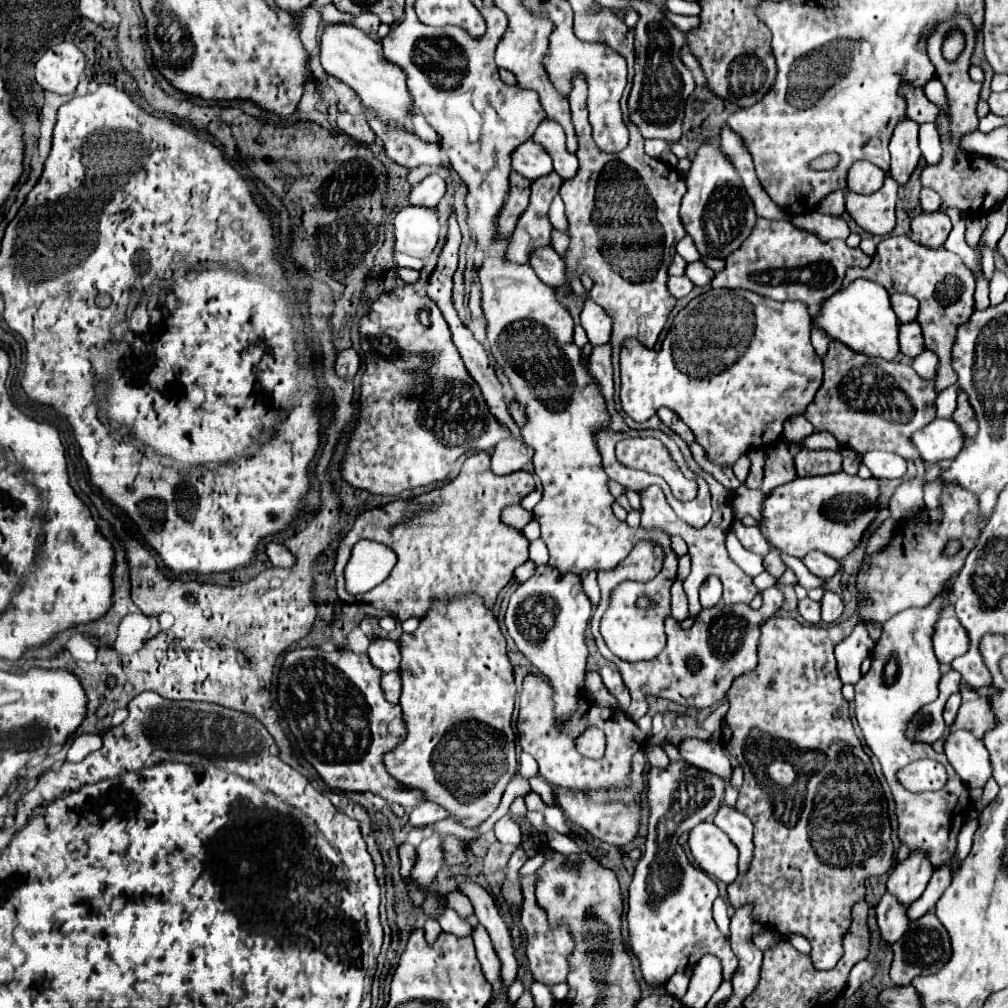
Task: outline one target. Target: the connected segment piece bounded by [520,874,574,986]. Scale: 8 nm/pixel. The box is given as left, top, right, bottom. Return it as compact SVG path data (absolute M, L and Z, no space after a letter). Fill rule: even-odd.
M524 876L522 878L522 894L524 894L524 904L520 910L520 922L522 928L526 932L526 956L530 962L530 970L534 980L544 982L544 984L558 984L558 982L566 982L568 976L568 958L574 952L574 938L570 936L568 930L552 930L546 910L536 902L536 882L538 876Z

